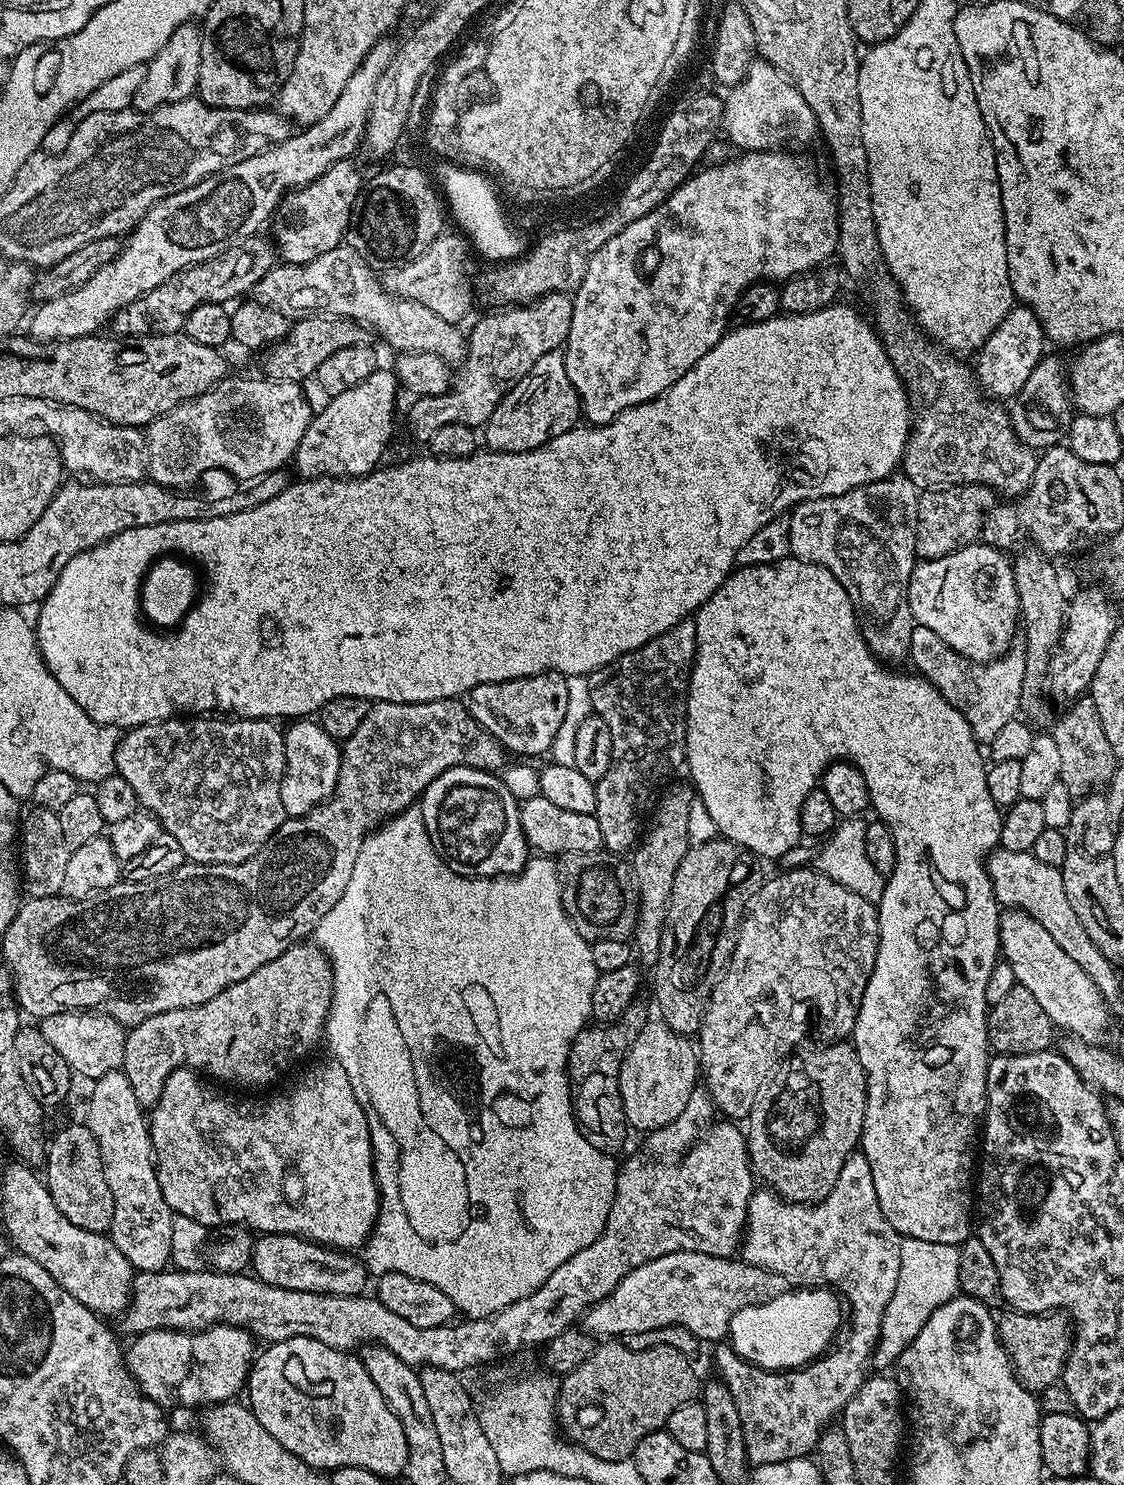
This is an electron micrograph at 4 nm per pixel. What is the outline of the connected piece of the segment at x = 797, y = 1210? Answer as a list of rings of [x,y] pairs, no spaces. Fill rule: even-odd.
[[[850,1162],[842,1166],[838,1182],[826,1198],[815,1204],[794,1204],[784,1200],[771,1190],[753,1191],[748,1207],[748,1225],[744,1228],[742,1258],[746,1263],[762,1266],[789,1278],[817,1276],[817,1281],[827,1282],[852,1307],[852,1333],[837,1352],[829,1351],[813,1362],[793,1371],[768,1371],[756,1368],[742,1360],[731,1347],[720,1346],[716,1352],[716,1368],[728,1389],[738,1402],[738,1414],[742,1414],[742,1430],[746,1434],[748,1459],[753,1465],[770,1462],[786,1462],[799,1456],[807,1457],[817,1447],[825,1429],[843,1413],[845,1406],[858,1394],[870,1372],[869,1360],[876,1343],[882,1337],[884,1315],[894,1298],[894,1286],[898,1286],[901,1235],[886,1222],[878,1206],[878,1194],[874,1194],[874,1178],[870,1166],[863,1162]]]

